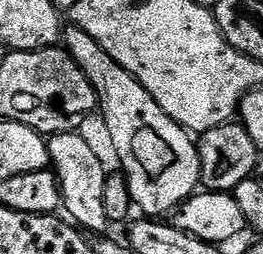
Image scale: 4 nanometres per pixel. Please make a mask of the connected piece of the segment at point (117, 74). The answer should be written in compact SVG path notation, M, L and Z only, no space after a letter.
M73 23L66 25L62 29L62 43L64 49L79 64L79 68L96 90L98 105L101 107L101 112L105 114L105 126L109 132L111 144L123 166L121 168L128 180L134 205L139 210L141 208L146 213L144 215L149 218L163 218L174 213L181 203L196 193L200 187L201 156L196 141L188 131L171 120L155 102L155 98L125 68L116 64L102 46L92 40L83 29Z

